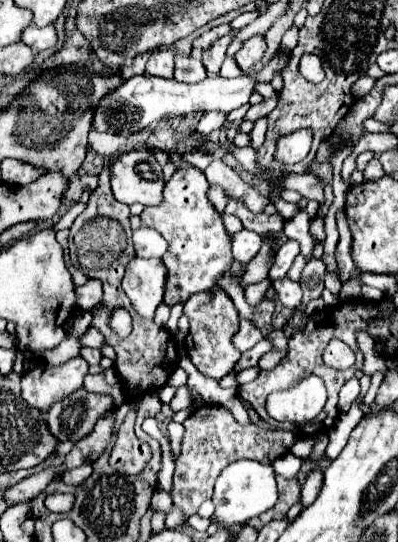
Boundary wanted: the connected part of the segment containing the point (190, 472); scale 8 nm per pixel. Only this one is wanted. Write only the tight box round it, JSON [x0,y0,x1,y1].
[171,405,295,517]

